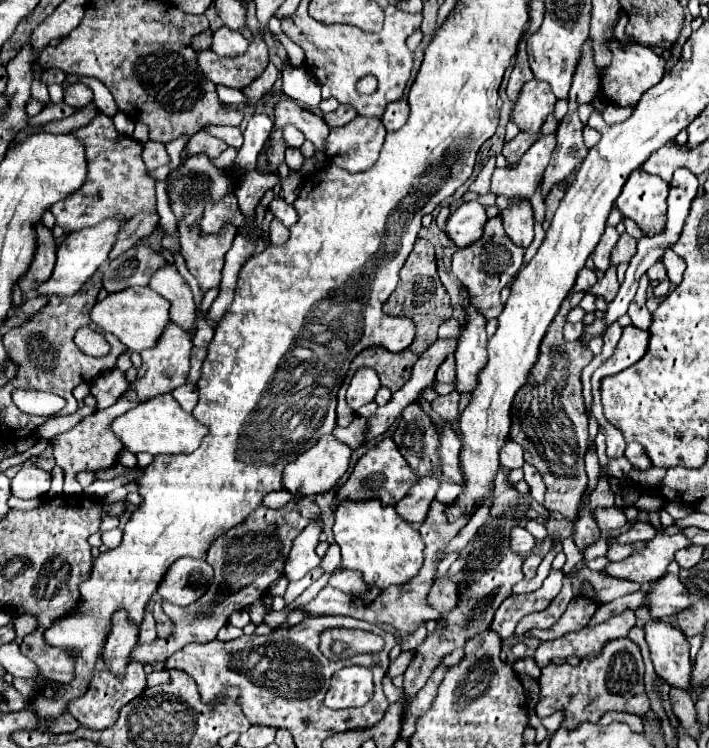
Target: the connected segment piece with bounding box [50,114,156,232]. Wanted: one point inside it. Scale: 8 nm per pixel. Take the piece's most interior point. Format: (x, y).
(117, 185)

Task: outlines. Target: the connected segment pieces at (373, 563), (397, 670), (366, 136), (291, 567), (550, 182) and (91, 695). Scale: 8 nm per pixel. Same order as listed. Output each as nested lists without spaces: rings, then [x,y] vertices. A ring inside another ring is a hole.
[[[368,500],[360,504],[340,502],[334,512],[334,538],[342,550],[342,568],[354,568],[362,572],[364,582],[384,590],[390,584],[406,584],[412,580],[424,562],[424,540],[412,524],[404,524],[396,516],[396,510],[382,506],[378,500]]]
[[[402,652],[396,660],[392,660],[390,666],[388,666],[388,676],[396,678],[396,676],[404,674],[406,668],[408,668],[408,664],[410,664],[410,658],[412,658],[412,652]]]
[[[356,116],[352,122],[332,128],[326,158],[348,172],[366,172],[376,162],[386,128],[380,118]]]
[[[318,524],[306,526],[306,530],[292,542],[292,550],[288,554],[288,564],[284,572],[288,580],[300,580],[320,564],[320,558],[314,552],[314,548],[318,546],[318,534],[320,534]]]
[[[568,108],[564,122],[556,130],[556,148],[552,152],[550,164],[544,170],[542,196],[550,192],[550,188],[562,182],[578,164],[582,164],[588,148],[582,140],[582,122],[578,118],[578,108]]]
[[[128,662],[126,674],[122,678],[114,676],[110,670],[96,670],[92,672],[88,690],[80,696],[68,702],[68,712],[82,724],[88,726],[92,730],[104,730],[108,726],[112,726],[118,720],[118,714],[122,710],[122,706],[126,706],[130,700],[134,700],[142,690],[146,688],[146,672],[144,666],[140,662]]]

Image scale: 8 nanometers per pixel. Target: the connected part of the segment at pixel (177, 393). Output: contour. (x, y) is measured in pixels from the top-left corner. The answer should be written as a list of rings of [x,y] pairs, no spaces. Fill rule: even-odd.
[[[185,384],[182,388],[174,390],[172,396],[174,396],[181,408],[188,413],[192,413],[199,400],[198,388],[194,384]],[[188,390],[192,390],[192,392],[188,392]],[[192,394],[194,394],[194,396],[192,396]],[[186,402],[190,402],[190,404],[186,404]]]

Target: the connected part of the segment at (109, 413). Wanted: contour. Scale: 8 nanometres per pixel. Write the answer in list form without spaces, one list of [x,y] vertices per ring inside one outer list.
[[[122,396],[114,406],[106,408],[106,410],[98,410],[98,412],[86,416],[72,430],[56,436],[56,444],[52,444],[52,446],[54,446],[56,464],[64,470],[64,495],[78,496],[82,494],[83,489],[76,479],[76,474],[80,470],[92,470],[92,472],[96,472],[100,468],[110,468],[110,466],[114,466],[118,462],[118,454],[124,448],[124,444],[114,436],[114,432],[110,430],[110,424],[112,424],[112,420],[116,416],[124,414],[132,406],[134,404],[128,402],[126,396]]]

